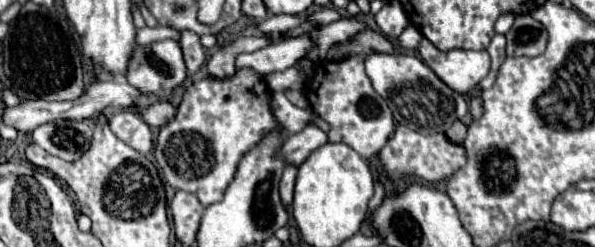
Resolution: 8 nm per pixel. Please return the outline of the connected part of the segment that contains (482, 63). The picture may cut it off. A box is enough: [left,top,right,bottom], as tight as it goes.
[419,37,491,95]

